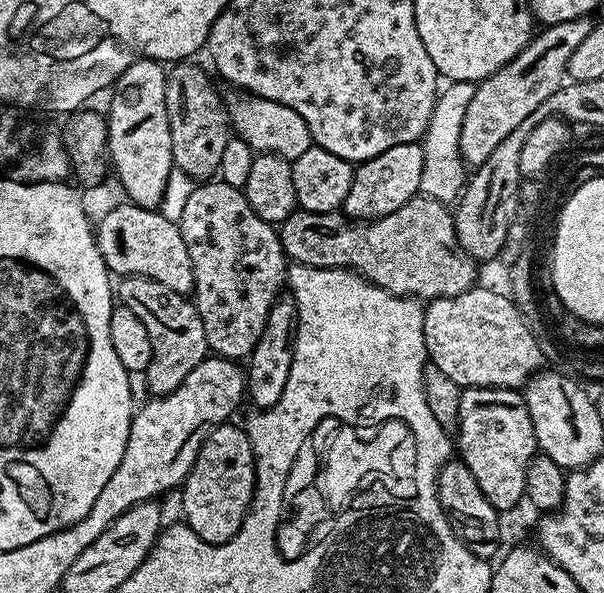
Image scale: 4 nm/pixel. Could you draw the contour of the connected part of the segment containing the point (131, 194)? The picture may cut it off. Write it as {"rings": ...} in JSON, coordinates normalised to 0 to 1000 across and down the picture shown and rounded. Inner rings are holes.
{"rings":[[[230,98],[184,147],[185,167],[179,172],[175,197],[179,206],[177,265],[184,278],[192,278],[192,293],[199,298],[199,314],[212,325],[210,339],[220,347],[255,354],[272,339],[275,310],[281,304],[288,275],[281,243],[281,196],[275,196],[275,135],[273,113],[252,98]]]}

